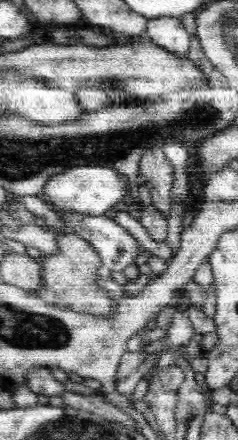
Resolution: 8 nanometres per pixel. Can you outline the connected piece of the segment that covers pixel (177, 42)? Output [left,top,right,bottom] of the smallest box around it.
[145,17,191,56]

